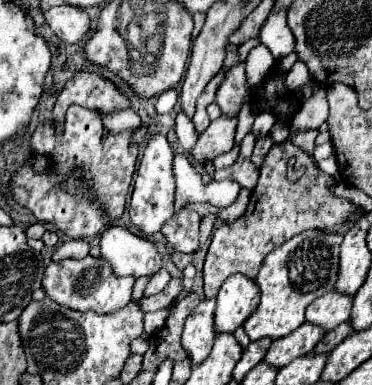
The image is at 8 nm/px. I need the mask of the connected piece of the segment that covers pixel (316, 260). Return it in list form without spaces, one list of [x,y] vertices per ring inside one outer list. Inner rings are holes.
[[[307,230],[301,232],[299,236],[293,236],[291,240],[287,240],[283,246],[275,248],[261,266],[261,272],[257,276],[257,284],[261,288],[261,318],[247,318],[243,327],[247,336],[251,340],[259,340],[259,338],[283,338],[289,332],[293,332],[295,328],[299,328],[305,322],[305,308],[319,296],[323,296],[325,292],[331,292],[337,284],[337,272],[339,272],[339,246],[341,246],[343,234],[329,234],[329,232],[321,232],[321,230]]]

